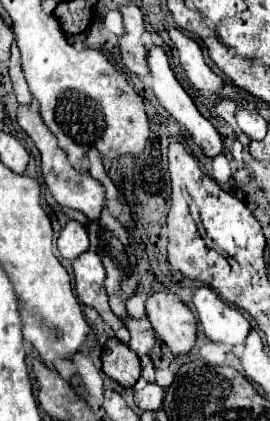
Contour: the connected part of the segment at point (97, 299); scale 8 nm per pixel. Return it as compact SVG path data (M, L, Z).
M85 251L73 261L73 271L75 271L75 291L77 297L83 305L93 307L101 319L113 329L115 337L123 343L129 339L127 327L123 327L123 321L111 311L107 303L107 291L103 291L103 279L105 279L105 269L95 251Z

